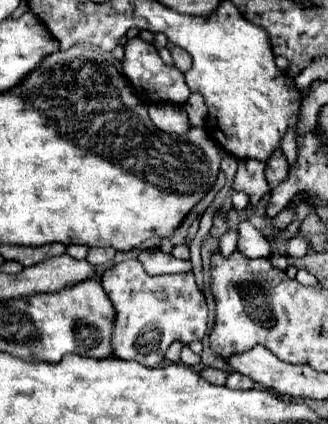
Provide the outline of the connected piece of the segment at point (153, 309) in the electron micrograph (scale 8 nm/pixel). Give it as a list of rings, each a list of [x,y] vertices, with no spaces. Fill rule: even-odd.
[[[139,258],[125,260],[109,270],[103,272],[101,284],[105,292],[109,294],[113,306],[115,306],[115,328],[113,328],[113,352],[121,360],[135,360],[143,366],[159,366],[165,360],[165,352],[173,342],[191,344],[193,340],[203,340],[207,328],[209,328],[209,312],[207,312],[207,300],[205,294],[195,284],[193,272],[181,272],[181,274],[161,274],[161,276],[149,276],[143,270],[143,264]]]

